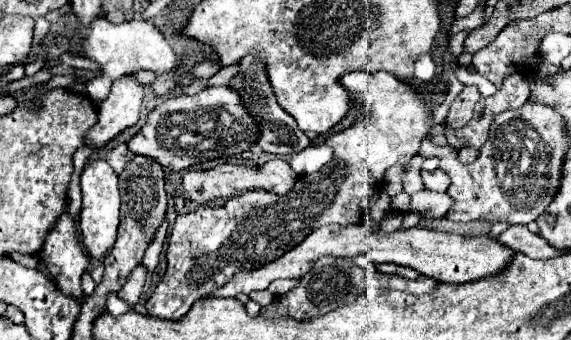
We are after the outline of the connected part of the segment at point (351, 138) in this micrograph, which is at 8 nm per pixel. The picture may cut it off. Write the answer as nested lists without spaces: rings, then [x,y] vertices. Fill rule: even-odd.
[[[362,70],[348,72],[342,78],[342,86],[352,94],[356,104],[368,108],[368,114],[358,118],[350,128],[332,134],[326,140],[326,144],[334,150],[332,160],[326,164],[326,172],[300,176],[292,192],[284,196],[264,190],[258,192],[252,190],[228,200],[220,208],[198,208],[188,214],[178,214],[172,226],[170,246],[166,254],[168,270],[162,282],[156,286],[154,294],[146,302],[148,316],[160,320],[178,320],[190,310],[196,298],[210,298],[212,292],[224,286],[236,272],[254,270],[280,258],[284,252],[300,244],[304,236],[308,236],[310,232],[314,232],[324,224],[340,224],[340,226],[352,224],[352,210],[360,212],[360,216],[366,214],[370,196],[376,188],[376,180],[384,178],[386,168],[398,162],[406,162],[412,154],[418,152],[420,142],[432,124],[432,110],[426,106],[424,96],[416,88],[412,88],[408,82],[402,82],[388,72],[362,72]]]

